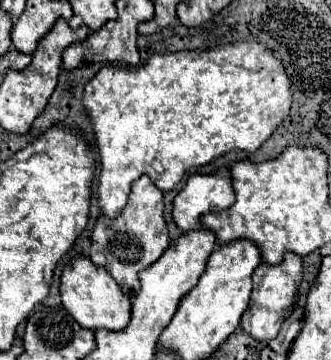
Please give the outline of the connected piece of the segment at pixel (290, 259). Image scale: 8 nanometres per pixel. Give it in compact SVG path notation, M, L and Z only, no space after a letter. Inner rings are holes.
M291 253L285 255L281 265L271 267L271 265L261 263L255 269L251 303L249 303L247 311L243 313L243 317L241 317L241 329L245 333L249 333L257 341L269 341L269 339L277 337L277 333L281 329L281 323L283 323L287 311L293 305L293 299L295 299L295 293L297 293L297 285L301 283L301 271L303 271L301 257L299 255L291 255Z

